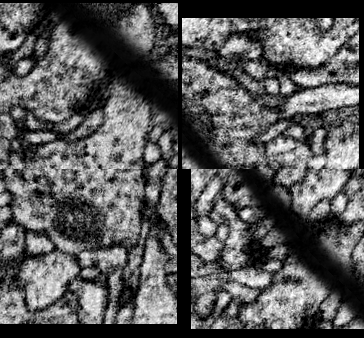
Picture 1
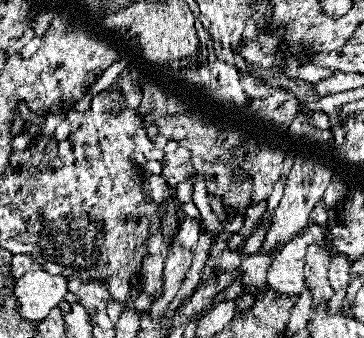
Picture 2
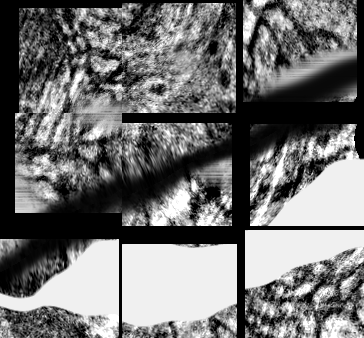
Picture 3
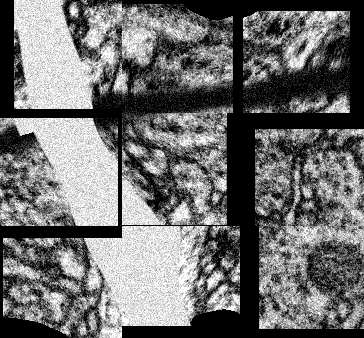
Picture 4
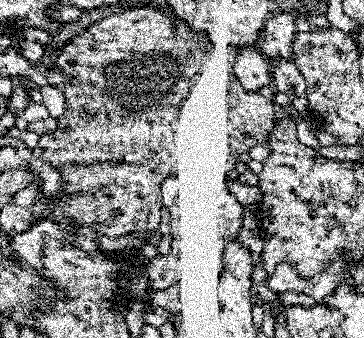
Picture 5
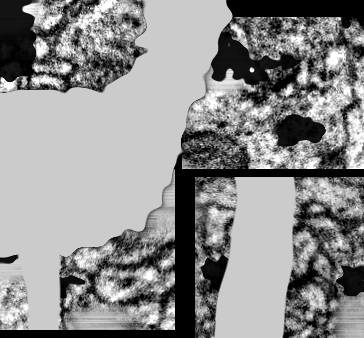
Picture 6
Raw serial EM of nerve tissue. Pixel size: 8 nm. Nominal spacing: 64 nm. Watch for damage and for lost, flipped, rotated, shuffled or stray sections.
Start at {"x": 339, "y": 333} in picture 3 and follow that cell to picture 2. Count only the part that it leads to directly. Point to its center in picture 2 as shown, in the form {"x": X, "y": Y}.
{"x": 36, "y": 291}

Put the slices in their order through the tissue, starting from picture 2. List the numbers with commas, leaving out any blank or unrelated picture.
2, 1, 5, 4, 6, 3

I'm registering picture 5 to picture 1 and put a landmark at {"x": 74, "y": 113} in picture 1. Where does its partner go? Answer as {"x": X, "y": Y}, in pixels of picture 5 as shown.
{"x": 327, "y": 129}

